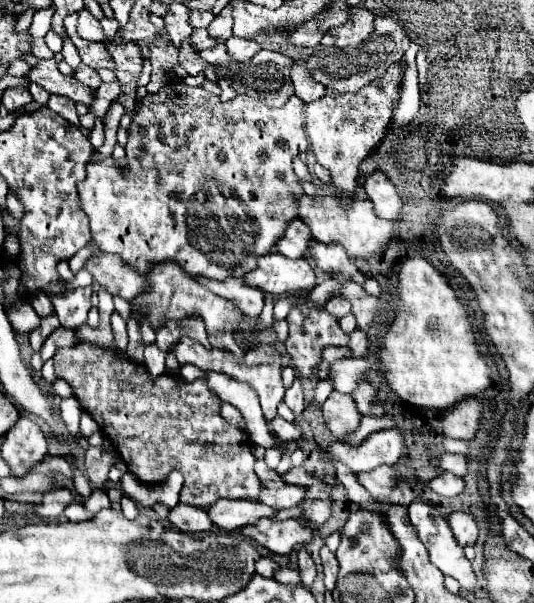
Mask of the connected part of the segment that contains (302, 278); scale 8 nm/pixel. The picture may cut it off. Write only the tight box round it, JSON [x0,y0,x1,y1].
[243,253,315,295]

